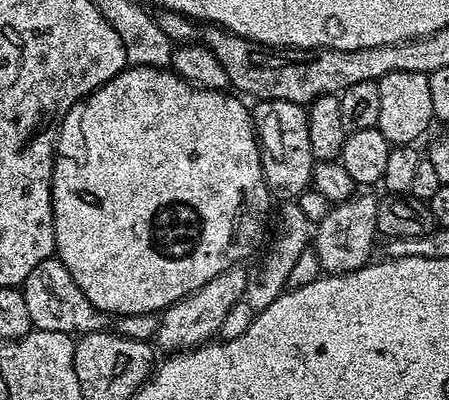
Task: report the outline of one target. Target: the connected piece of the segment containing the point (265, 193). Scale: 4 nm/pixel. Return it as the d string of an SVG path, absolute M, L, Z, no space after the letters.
M129 65L65 113L64 120L60 122L60 138L56 140L56 161L52 164L52 220L56 238L54 255L69 270L70 277L96 309L112 317L163 313L194 289L206 285L206 281L243 264L243 259L259 245L264 226L268 223L268 227L270 223L268 210L274 204L274 196L262 173L260 143L256 140L249 104L244 104L245 100L235 94L228 94L227 90L207 91L204 87L189 83L171 69Z

